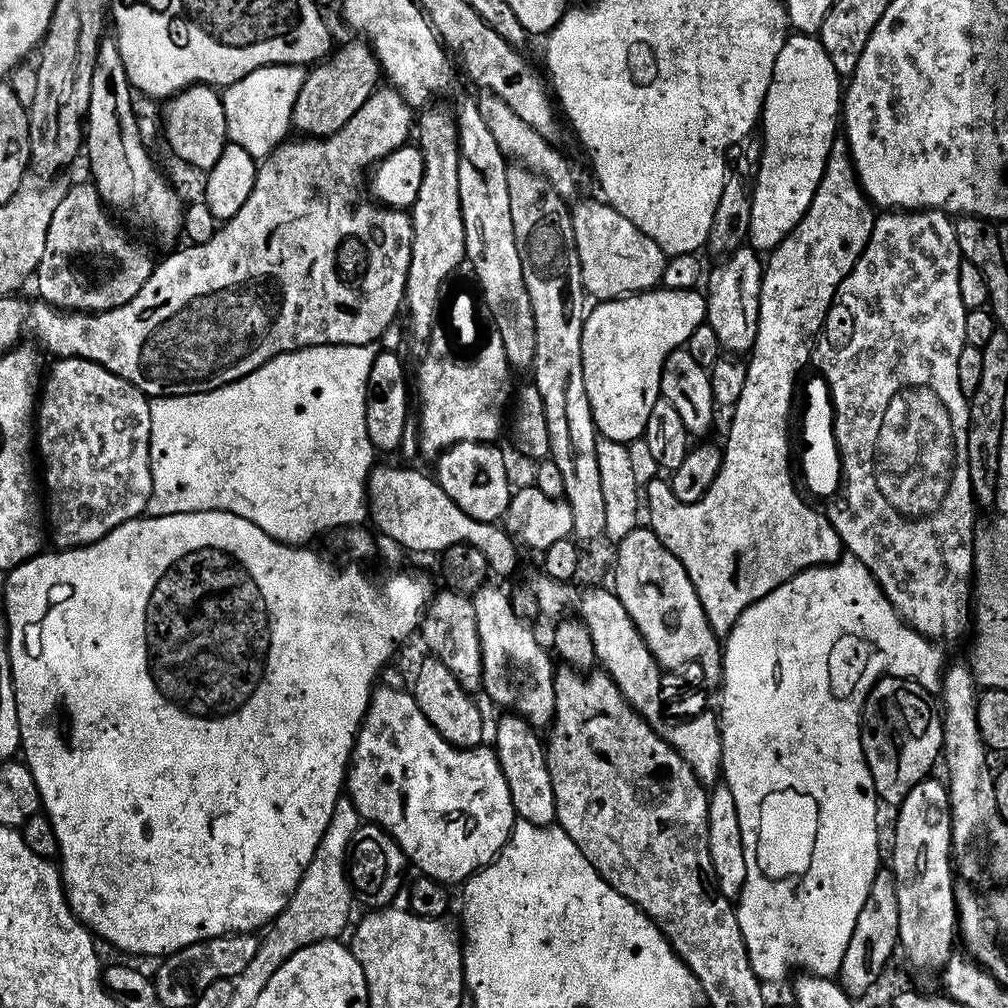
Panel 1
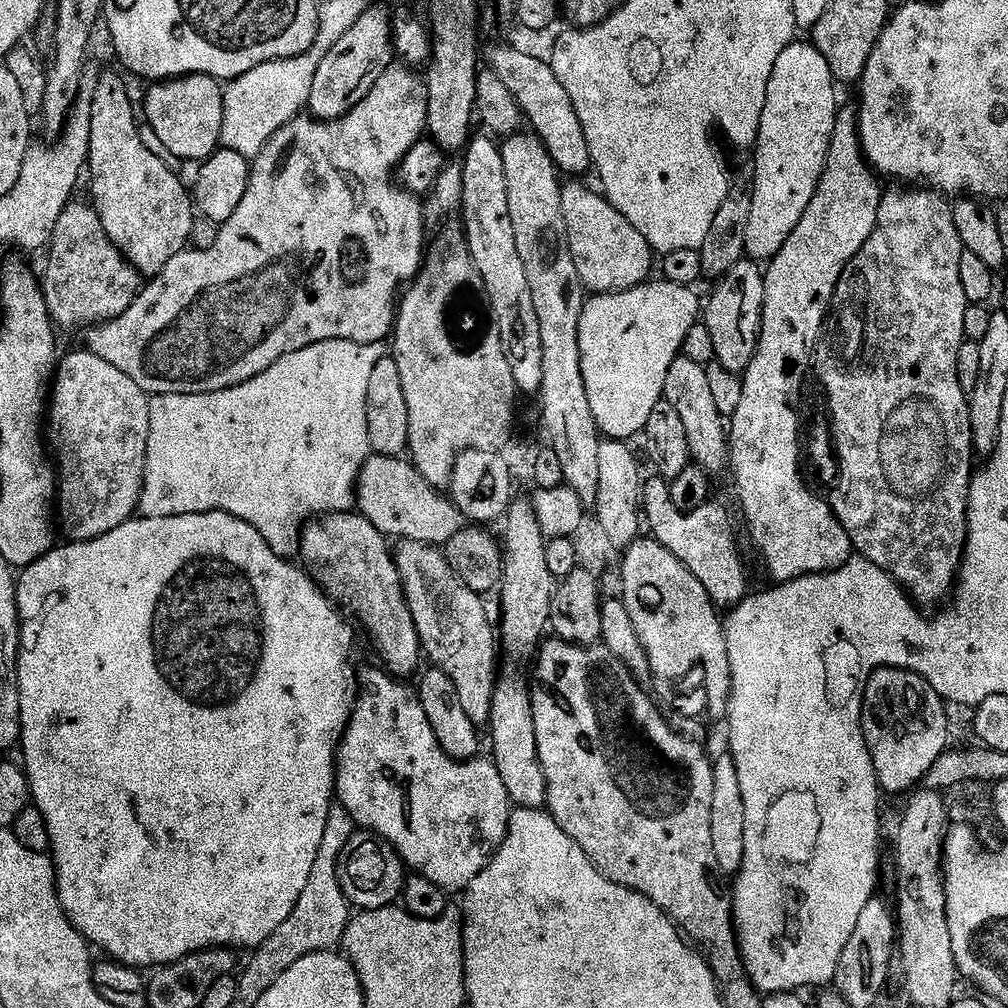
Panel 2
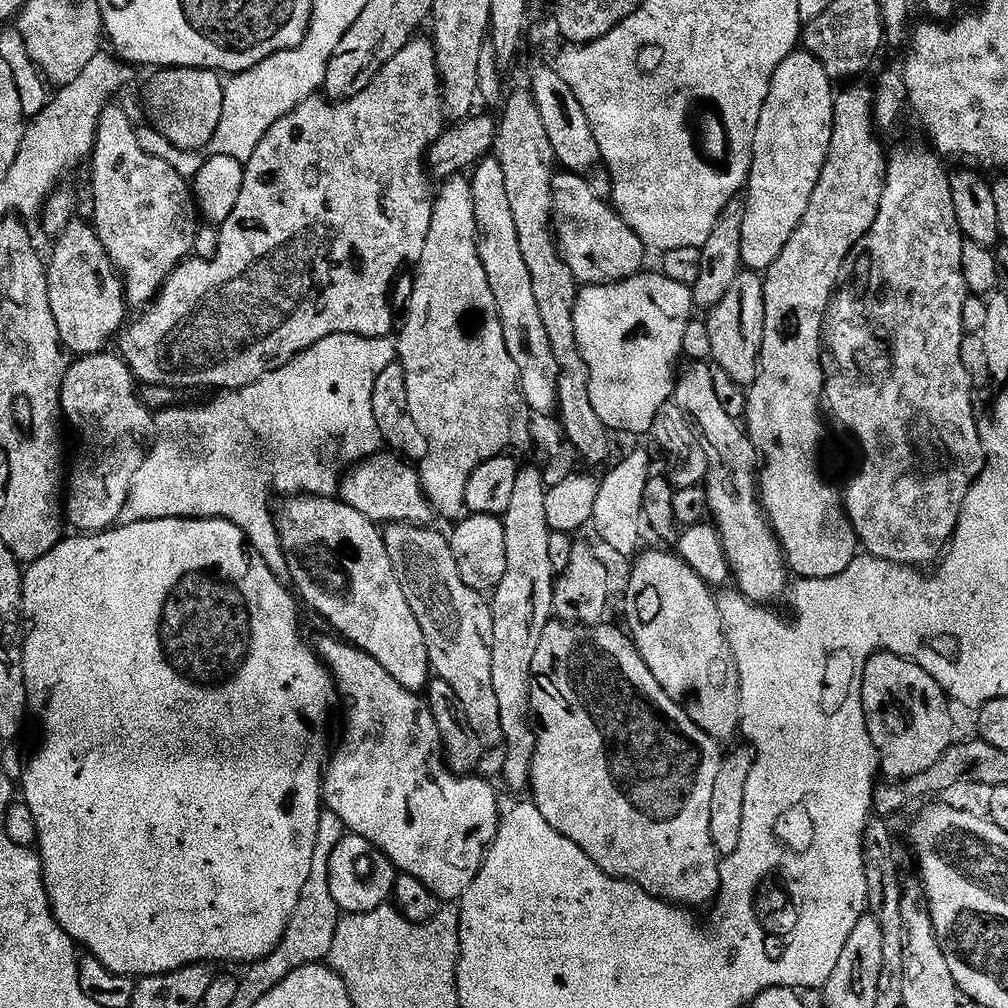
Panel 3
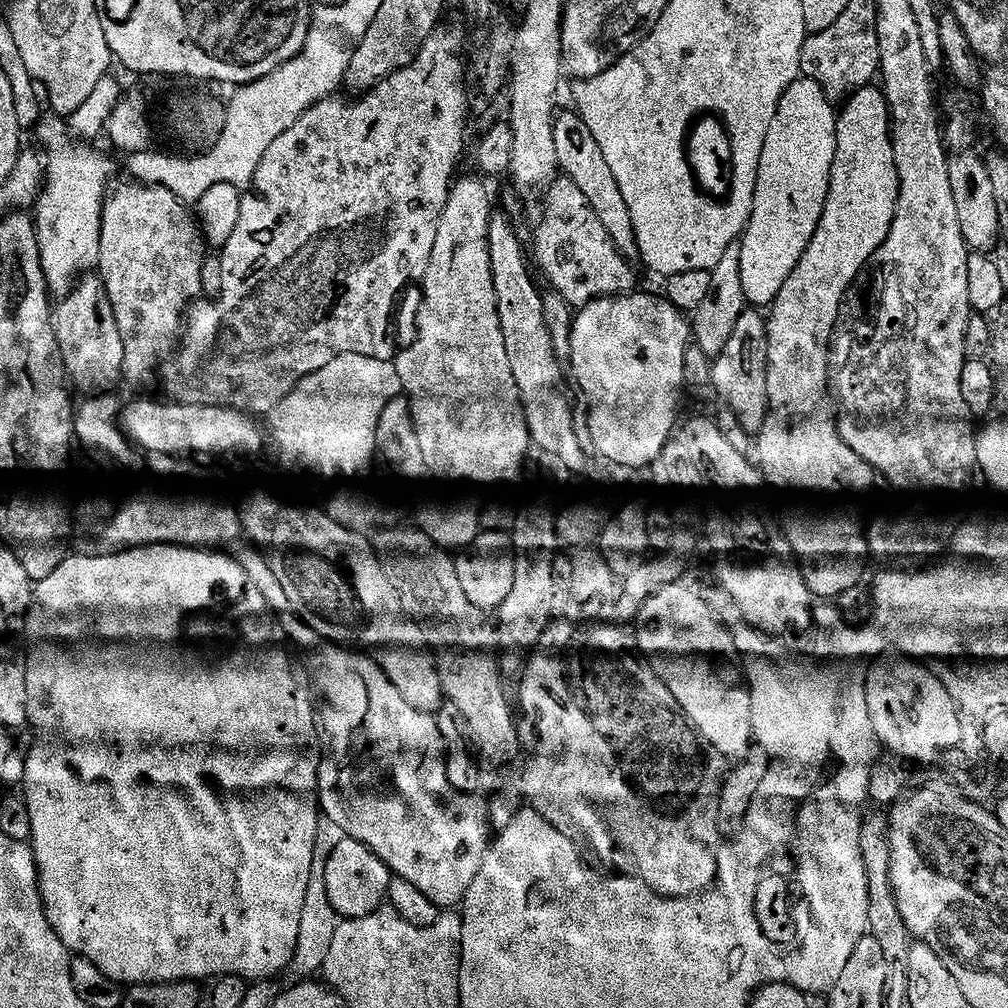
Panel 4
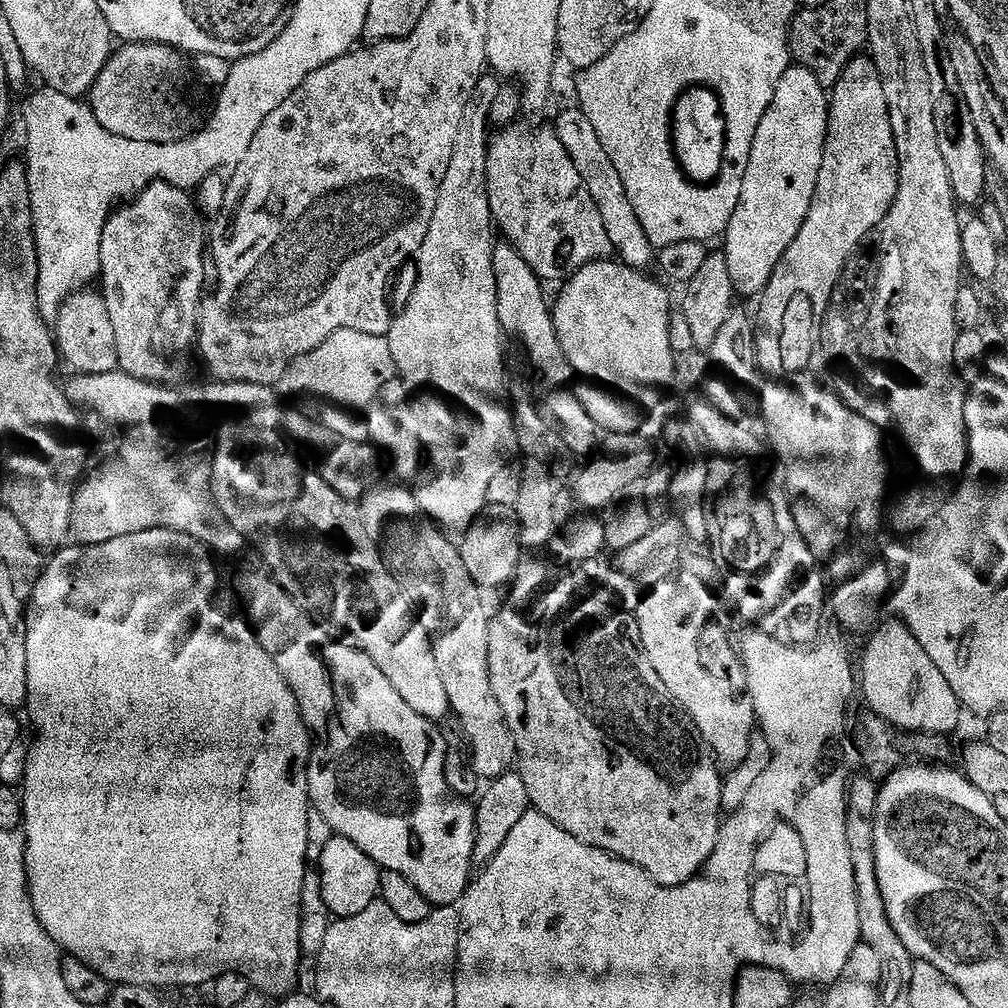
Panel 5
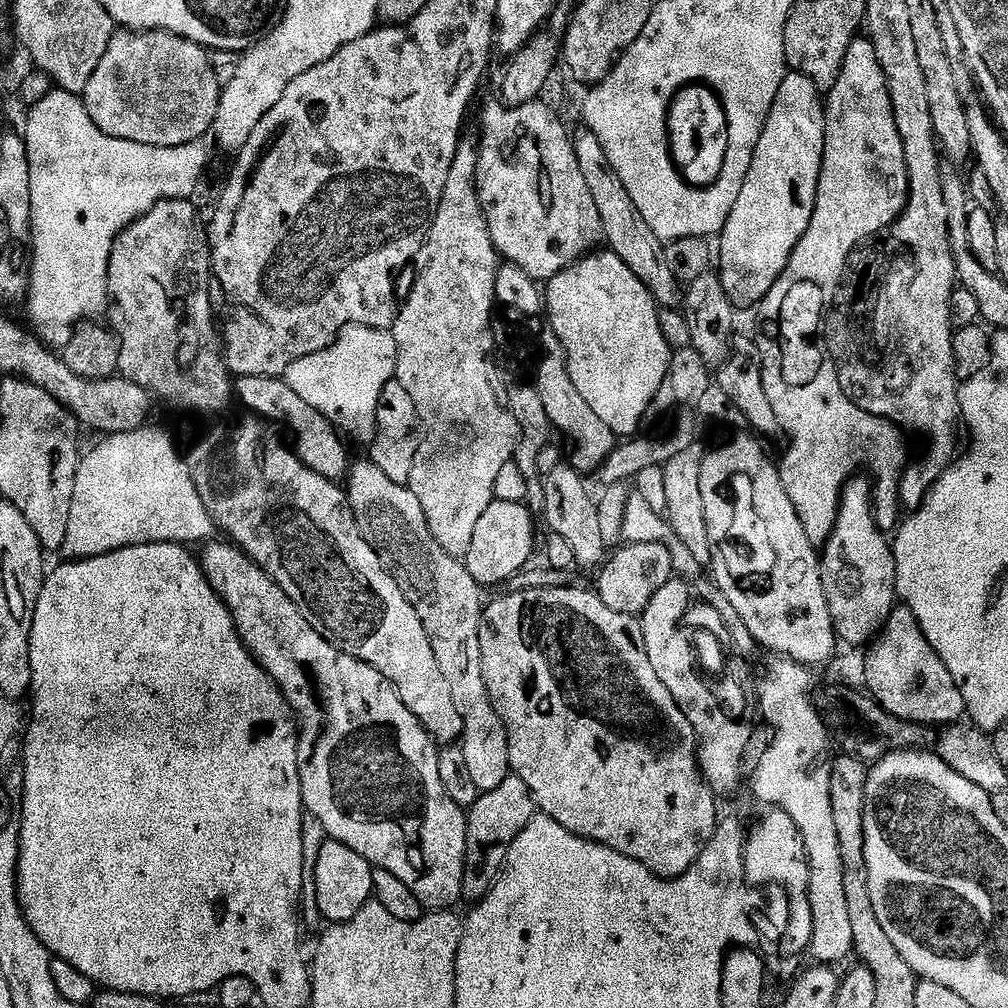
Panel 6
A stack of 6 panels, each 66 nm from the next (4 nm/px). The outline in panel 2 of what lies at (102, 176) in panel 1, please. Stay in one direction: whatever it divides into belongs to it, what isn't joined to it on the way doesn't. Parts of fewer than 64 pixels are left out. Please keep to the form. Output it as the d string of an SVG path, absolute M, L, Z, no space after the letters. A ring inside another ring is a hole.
M104 72L100 76L100 81L96 84L96 93L92 96L92 117L86 121L88 129L88 162L87 171L92 171L92 197L90 203L96 209L98 218L102 222L102 230L106 230L106 238L110 238L110 242L114 242L114 246L125 256L126 259L136 267L136 271L144 278L155 278L160 272L164 271L165 266L170 262L170 258L174 258L179 252L189 247L192 239L192 227L198 219L197 213L194 211L194 196L188 188L168 169L169 161L163 155L151 152L146 146L146 142L142 142L142 134L140 133L141 125L136 124L136 116L138 120L138 112L132 109L132 96L128 93L128 88L124 85L124 80L116 72Z

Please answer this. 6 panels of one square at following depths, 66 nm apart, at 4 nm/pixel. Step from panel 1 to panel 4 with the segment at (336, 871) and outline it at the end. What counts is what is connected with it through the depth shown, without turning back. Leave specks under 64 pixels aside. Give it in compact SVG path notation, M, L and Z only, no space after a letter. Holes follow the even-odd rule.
M321 815L317 822L316 845L314 846L314 862L312 863L312 873L310 874L310 886L306 886L306 902L302 902L302 918L298 922L297 942L294 960L300 963L301 977L312 978L321 971L326 962L326 954L330 954L330 942L334 942L334 930L338 923L338 917L334 906L330 906L330 898L326 894L326 880L324 870L326 862L334 846L345 839L342 826L338 822L330 822L330 818Z

